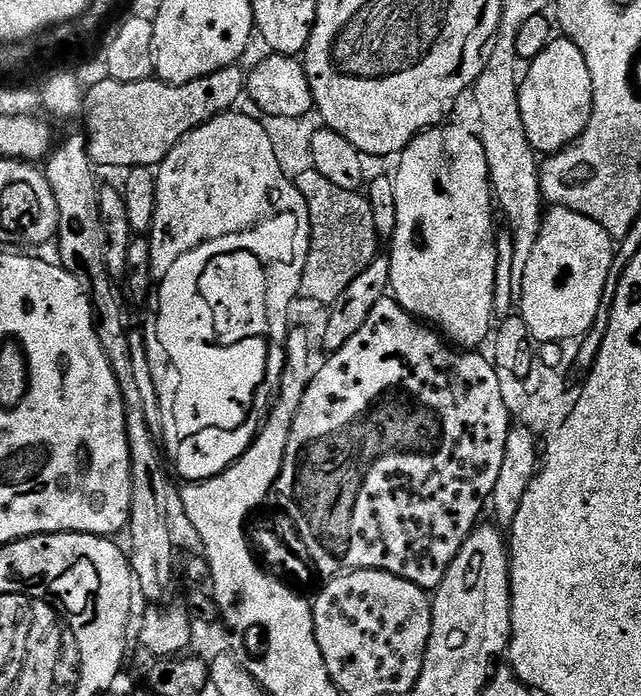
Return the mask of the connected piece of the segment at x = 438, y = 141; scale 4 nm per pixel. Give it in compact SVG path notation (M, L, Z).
M448 123L425 128L399 153L400 165L394 175L398 226L390 237L390 292L411 316L435 326L453 345L476 350L487 336L489 339L494 328L492 303L502 260L496 257L496 244L492 241L494 197L488 183L486 150L482 150L482 142L475 131L467 132Z

